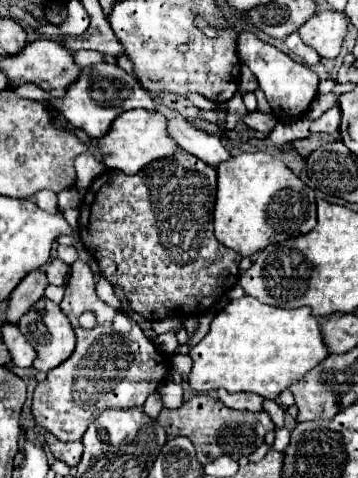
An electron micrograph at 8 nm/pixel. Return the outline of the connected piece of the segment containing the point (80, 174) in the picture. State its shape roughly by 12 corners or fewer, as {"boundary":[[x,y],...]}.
{"boundary":[[91,151],[75,159],[75,187],[89,188],[106,170]]}

